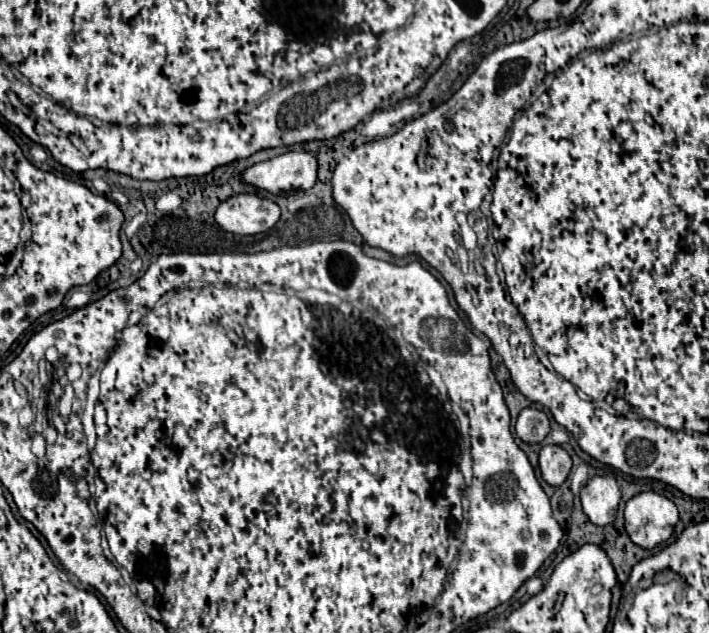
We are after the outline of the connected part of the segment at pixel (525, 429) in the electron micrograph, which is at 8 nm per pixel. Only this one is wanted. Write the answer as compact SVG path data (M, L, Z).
M527 407L519 413L515 423L515 433L525 443L541 443L549 433L549 419L545 411Z

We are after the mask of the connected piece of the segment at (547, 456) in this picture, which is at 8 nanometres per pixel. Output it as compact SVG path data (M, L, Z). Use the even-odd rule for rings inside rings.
M545 445L539 451L539 469L549 485L561 485L571 471L571 457L559 445Z

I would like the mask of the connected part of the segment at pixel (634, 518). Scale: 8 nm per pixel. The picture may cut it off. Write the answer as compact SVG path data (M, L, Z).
M653 491L639 493L625 503L625 531L643 549L653 549L667 541L677 519L675 503Z

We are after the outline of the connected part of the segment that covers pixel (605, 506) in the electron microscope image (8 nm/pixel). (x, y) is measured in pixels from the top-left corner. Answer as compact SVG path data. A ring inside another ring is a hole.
M607 475L591 477L581 491L583 511L595 525L607 525L615 519L619 499L621 495L615 479Z

